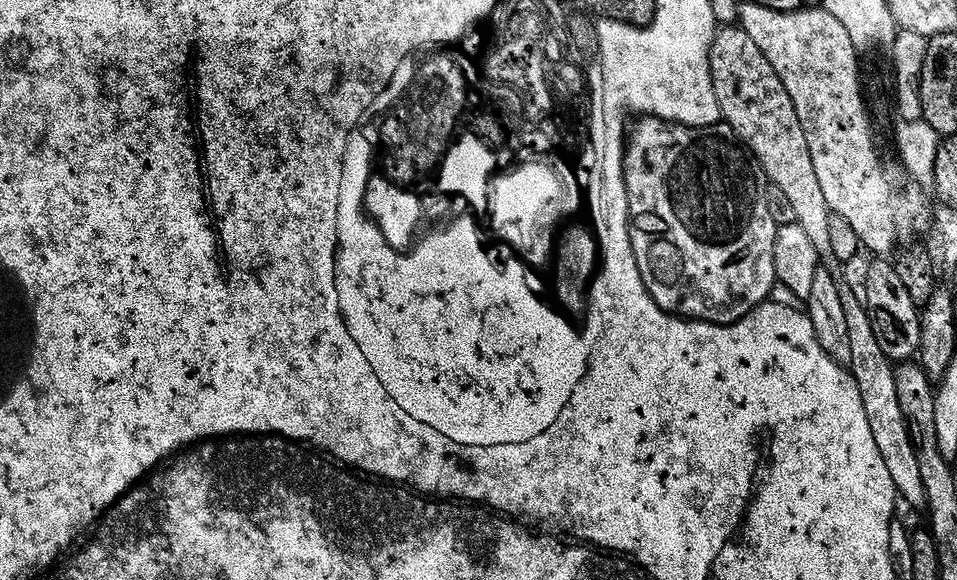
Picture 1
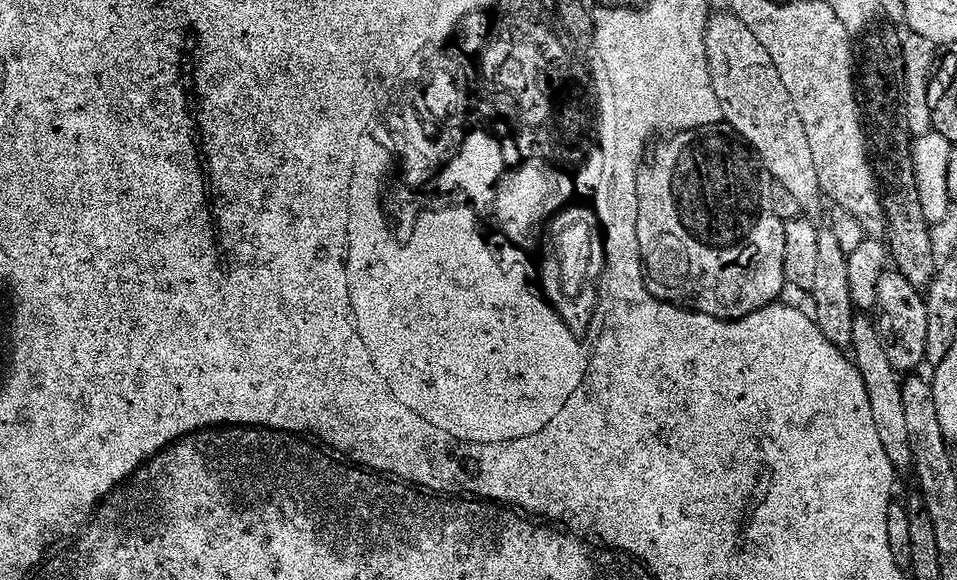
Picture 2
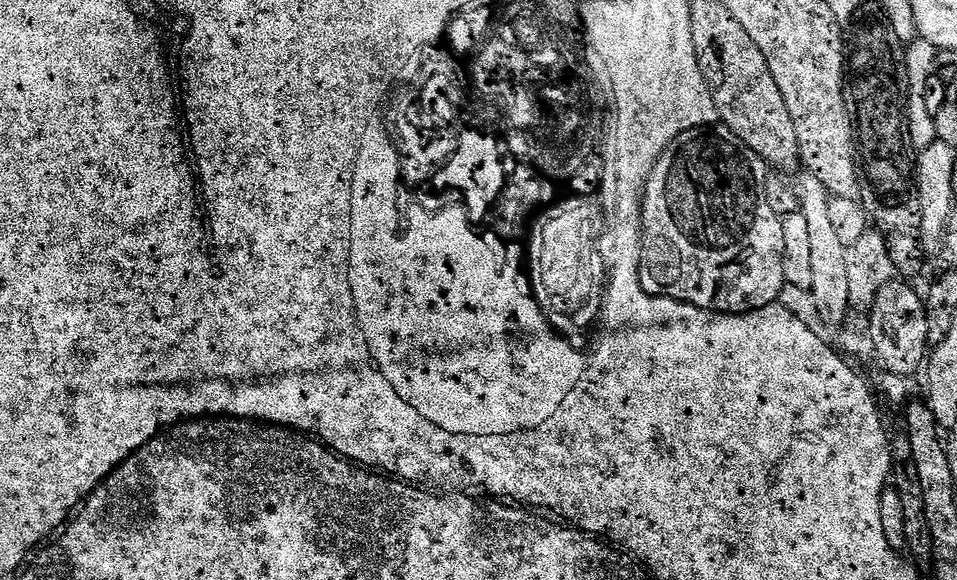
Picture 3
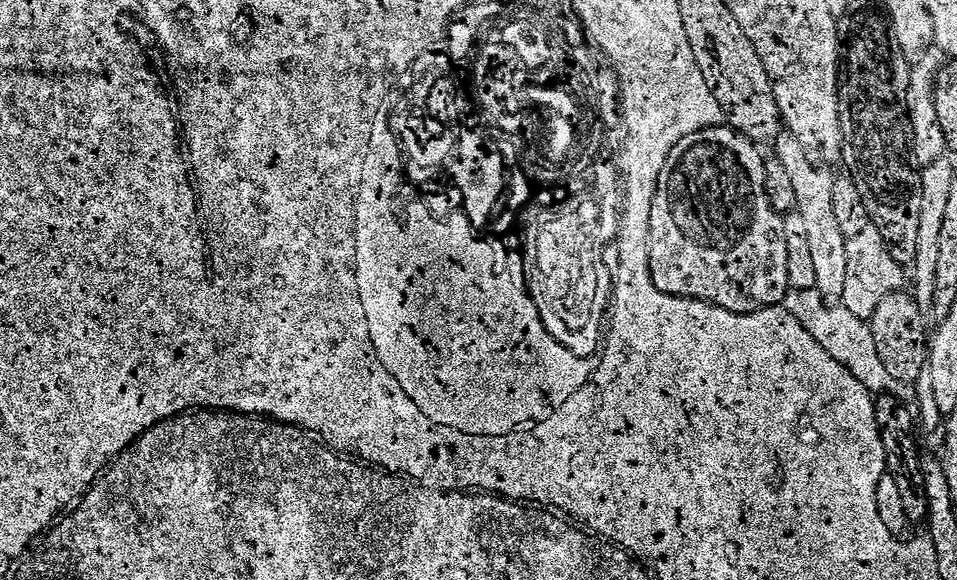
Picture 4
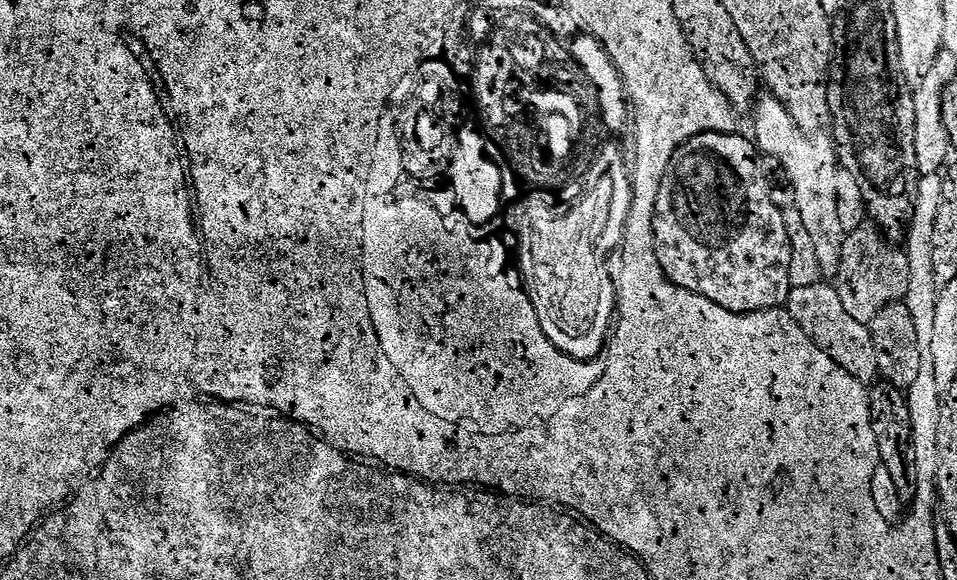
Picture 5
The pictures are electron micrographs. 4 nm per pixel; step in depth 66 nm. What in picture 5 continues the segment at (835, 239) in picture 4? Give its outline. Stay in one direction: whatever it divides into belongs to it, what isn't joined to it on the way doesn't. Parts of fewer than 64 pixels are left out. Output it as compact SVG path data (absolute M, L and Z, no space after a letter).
M783 118L784 120L760 120L756 124L756 136L754 135L754 143L757 148L765 157L773 156L774 159L780 160L780 164L784 167L784 172L788 175L788 180L792 183L792 188L796 191L796 209L795 211L802 218L802 222L806 222L806 231L810 234L810 239L814 242L814 250L818 253L818 264L820 266L821 273L832 274L839 273L841 268L841 260L844 254L844 241L846 239L846 227L844 228L844 220L840 217L840 164L836 161L836 148L832 145L832 140L828 136L820 136L824 134L817 134L811 128L800 128L798 122L794 122L791 118Z

